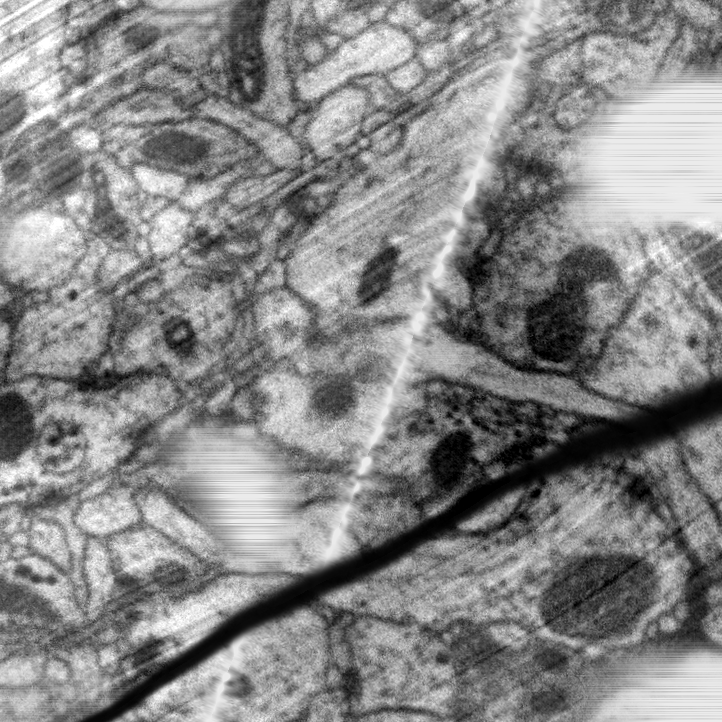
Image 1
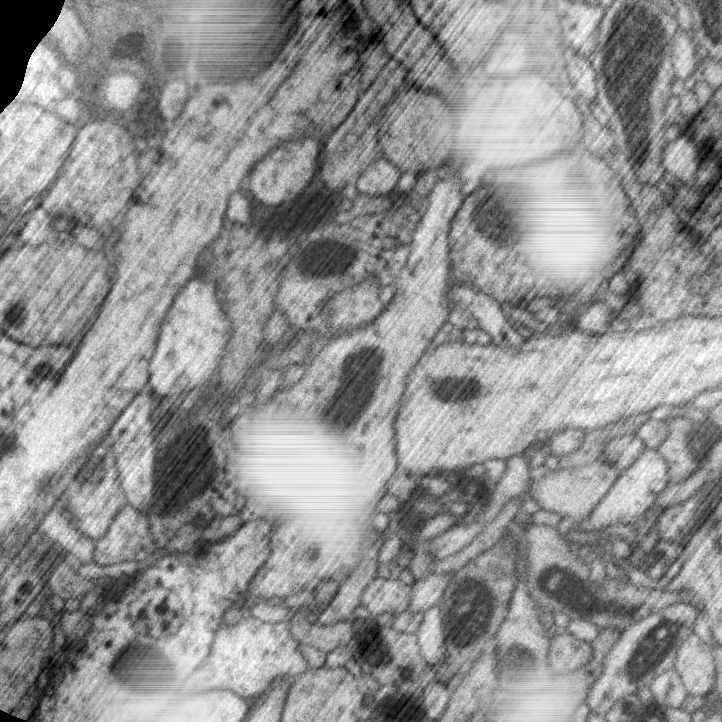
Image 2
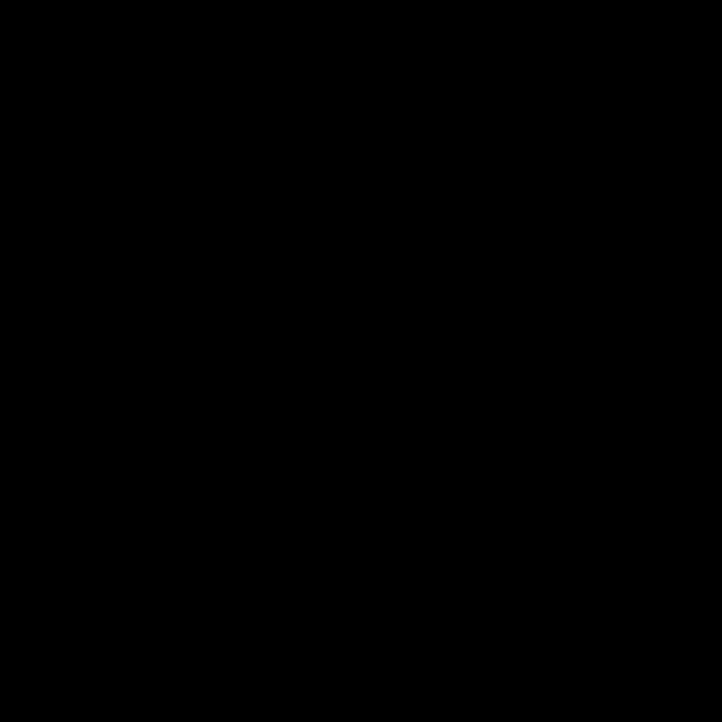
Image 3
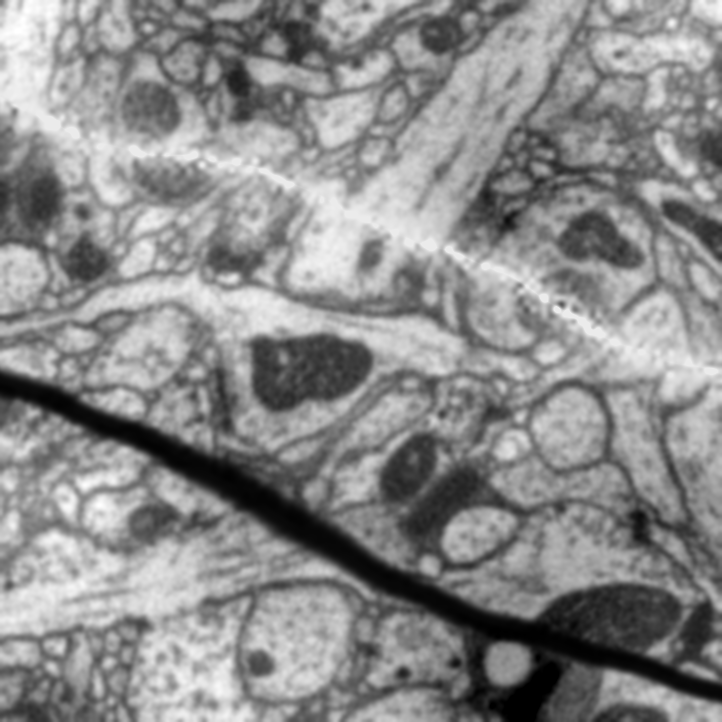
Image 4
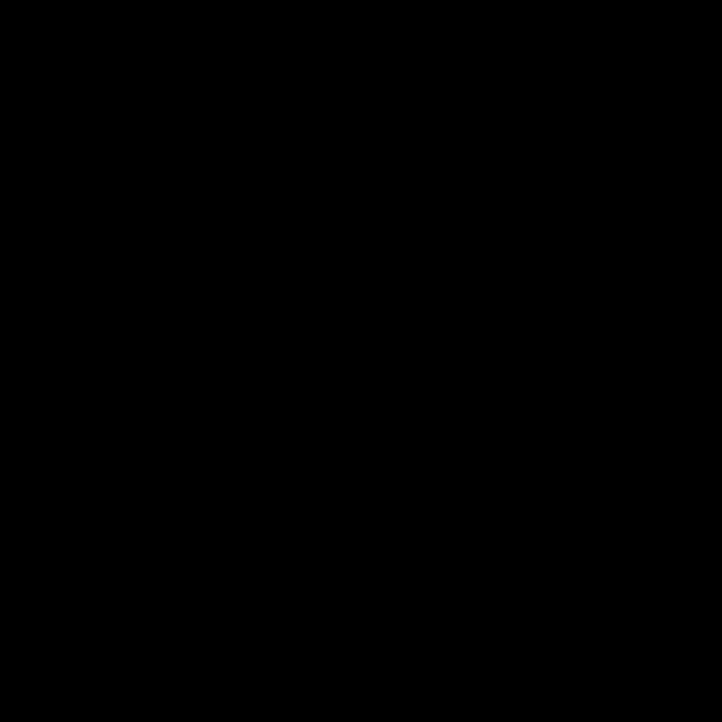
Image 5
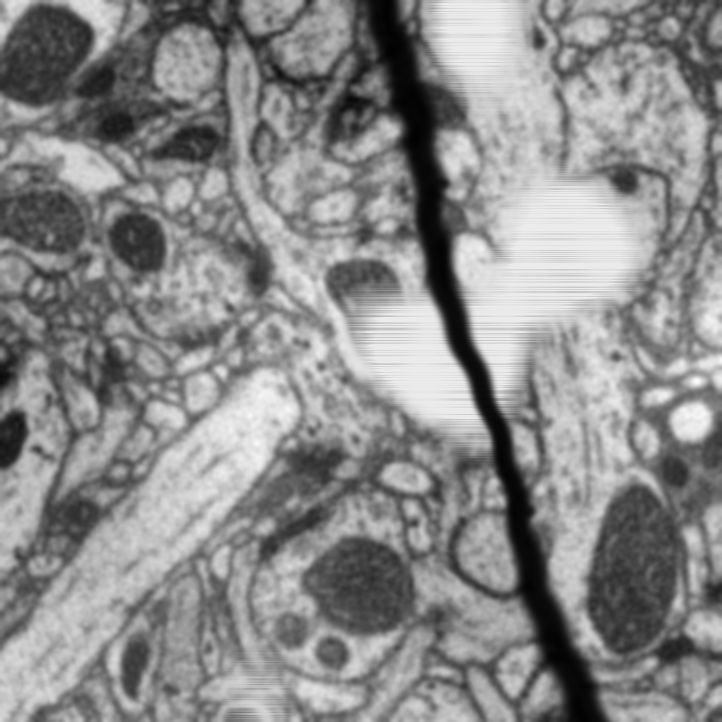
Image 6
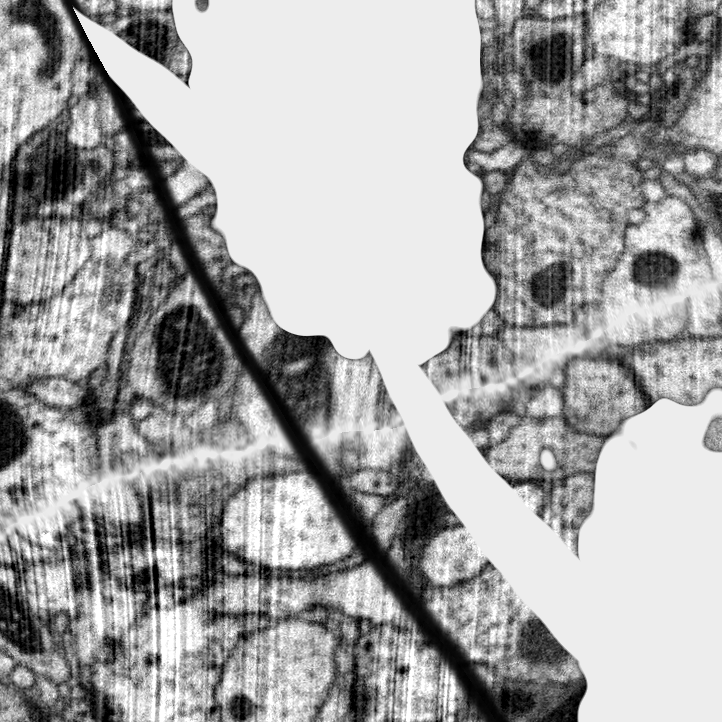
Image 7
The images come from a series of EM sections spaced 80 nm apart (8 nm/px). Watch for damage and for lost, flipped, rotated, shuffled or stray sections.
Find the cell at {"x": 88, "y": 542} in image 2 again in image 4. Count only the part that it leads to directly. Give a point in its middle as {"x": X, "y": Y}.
{"x": 67, "y": 501}

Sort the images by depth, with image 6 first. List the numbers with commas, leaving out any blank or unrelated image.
6, 4, 2, 1, 7

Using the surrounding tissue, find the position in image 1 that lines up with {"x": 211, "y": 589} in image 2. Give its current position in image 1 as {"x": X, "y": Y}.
{"x": 104, "y": 407}

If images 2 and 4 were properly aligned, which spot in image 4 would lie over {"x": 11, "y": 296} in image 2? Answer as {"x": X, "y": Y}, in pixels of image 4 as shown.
{"x": 274, "y": 678}

